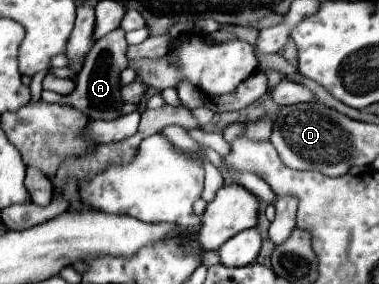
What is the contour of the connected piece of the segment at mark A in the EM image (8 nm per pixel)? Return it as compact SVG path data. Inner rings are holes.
M119 27L105 37L101 37L95 47L91 49L89 57L85 59L85 65L75 81L75 91L71 95L57 95L51 91L41 93L41 99L47 103L67 103L73 105L75 109L81 109L87 113L91 119L103 119L103 121L113 121L119 119L121 109L123 109L123 99L121 99L121 71L129 65L127 59L127 41L125 41L125 31Z

